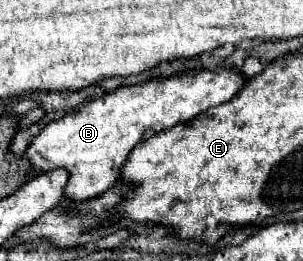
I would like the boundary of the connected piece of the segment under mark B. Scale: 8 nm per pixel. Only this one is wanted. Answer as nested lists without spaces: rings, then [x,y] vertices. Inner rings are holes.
[[[213,69],[213,71],[197,71],[195,75],[179,75],[179,77],[167,77],[167,79],[153,79],[137,85],[125,85],[109,91],[107,95],[93,99],[79,107],[73,113],[67,113],[63,119],[51,121],[43,133],[39,133],[29,149],[27,149],[27,159],[33,163],[35,169],[47,171],[47,169],[57,169],[63,167],[69,171],[69,181],[65,187],[65,197],[71,201],[87,201],[93,197],[103,195],[107,189],[111,189],[119,179],[121,179],[121,169],[131,155],[131,149],[135,145],[147,141],[153,137],[153,133],[161,133],[177,123],[185,123],[195,119],[199,113],[203,113],[209,107],[223,105],[243,89],[245,77],[237,69]]]

